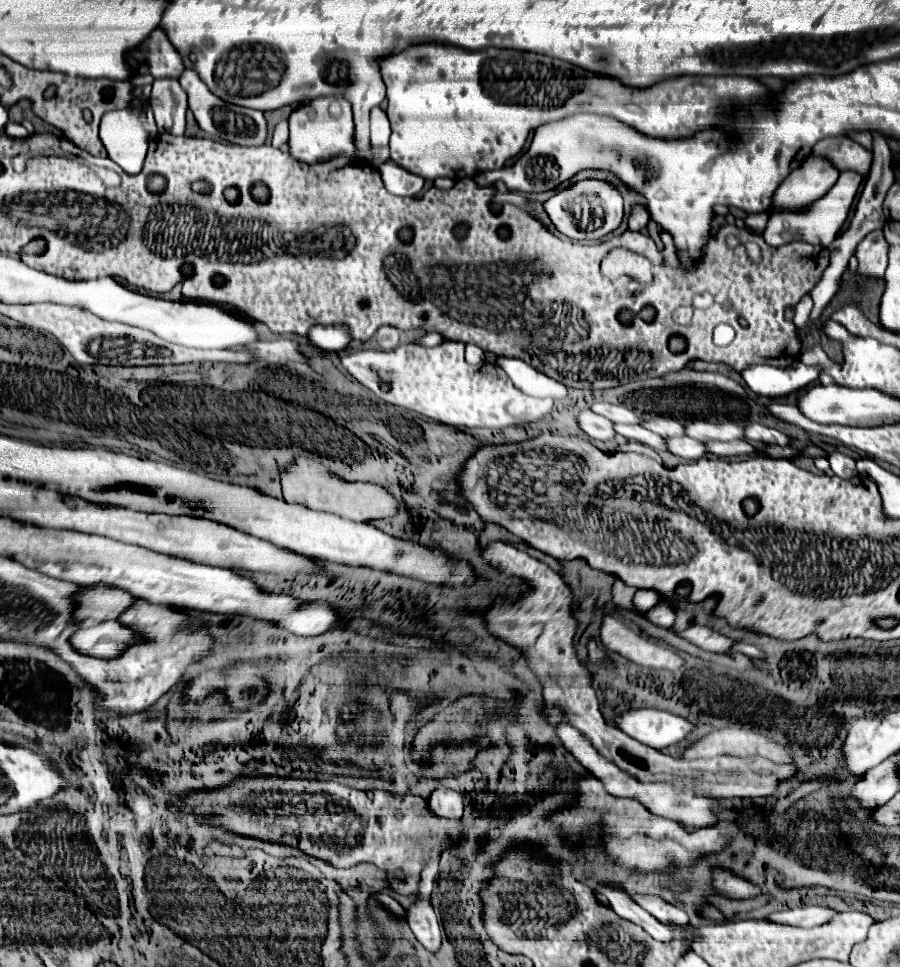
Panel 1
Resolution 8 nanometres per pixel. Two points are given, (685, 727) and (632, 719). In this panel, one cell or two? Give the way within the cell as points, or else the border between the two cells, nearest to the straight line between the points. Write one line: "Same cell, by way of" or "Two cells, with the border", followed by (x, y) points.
Same cell, by way of (682, 723), (661, 737)

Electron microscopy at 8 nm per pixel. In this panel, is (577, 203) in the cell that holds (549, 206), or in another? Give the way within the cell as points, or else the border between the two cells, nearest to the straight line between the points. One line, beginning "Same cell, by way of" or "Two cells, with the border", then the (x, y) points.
Same cell, by way of (570, 198)

